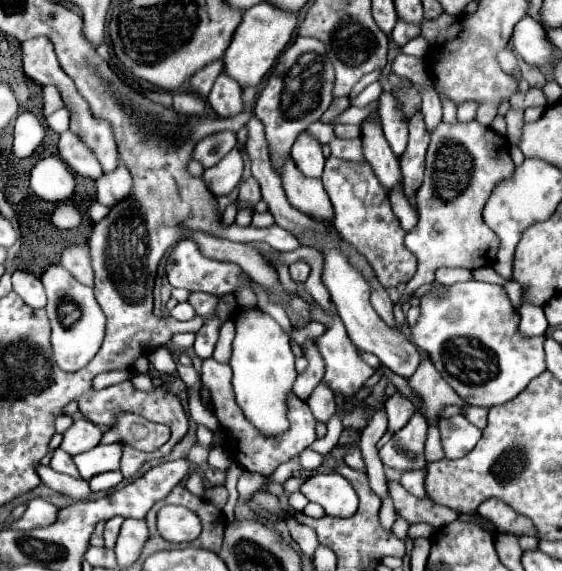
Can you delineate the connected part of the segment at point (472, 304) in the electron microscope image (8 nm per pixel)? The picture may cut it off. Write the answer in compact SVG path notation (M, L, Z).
M466 281L454 283L448 287L444 299L424 295L420 299L422 315L418 323L412 327L412 341L428 353L434 367L440 371L444 381L468 403L480 407L494 407L514 399L534 377L538 377L546 369L544 355L544 337L522 337L518 333L520 315L512 309L512 303L506 291L500 285Z

